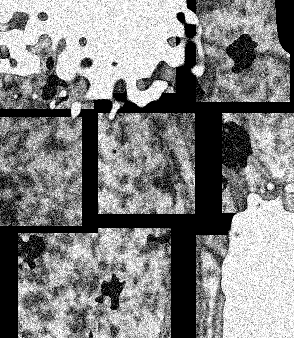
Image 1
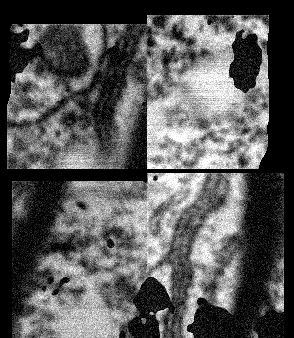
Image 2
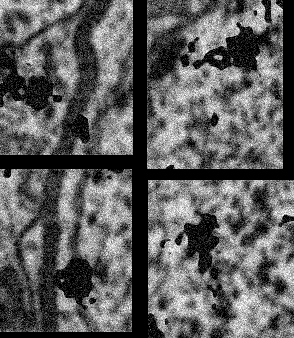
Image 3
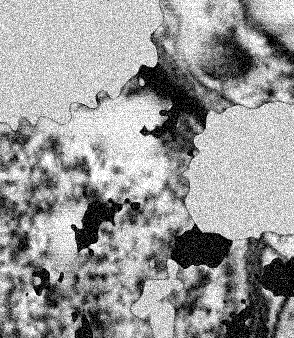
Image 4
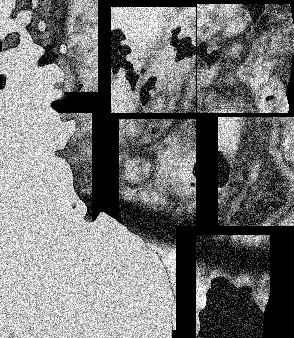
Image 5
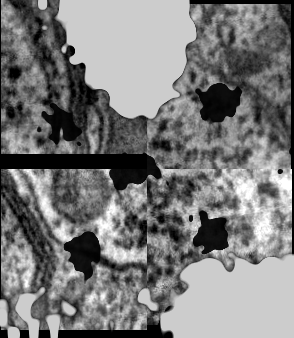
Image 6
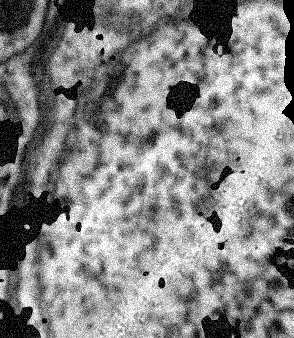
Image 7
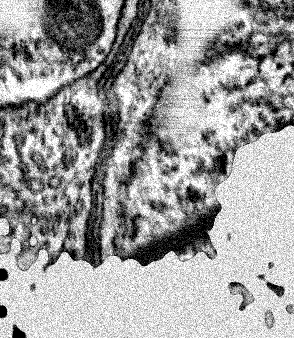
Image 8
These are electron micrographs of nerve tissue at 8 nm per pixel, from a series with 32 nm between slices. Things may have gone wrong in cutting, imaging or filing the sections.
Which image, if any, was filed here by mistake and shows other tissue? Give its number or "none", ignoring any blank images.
5

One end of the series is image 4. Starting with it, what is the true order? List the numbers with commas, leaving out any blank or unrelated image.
4, 2, 3, 1, 7, 8, 6

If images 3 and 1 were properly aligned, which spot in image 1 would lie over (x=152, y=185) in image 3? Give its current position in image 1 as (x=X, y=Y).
(x=130, y=177)

